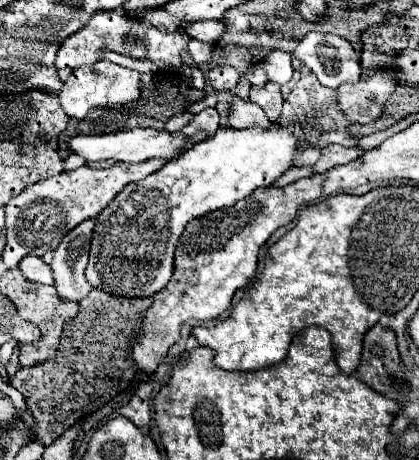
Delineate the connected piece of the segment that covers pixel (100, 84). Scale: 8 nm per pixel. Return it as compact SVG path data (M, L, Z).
M99 60L93 66L75 68L59 92L59 100L61 100L65 114L79 118L79 120L85 118L91 108L131 104L131 102L139 100L139 96L141 96L141 72L117 66L107 60Z

